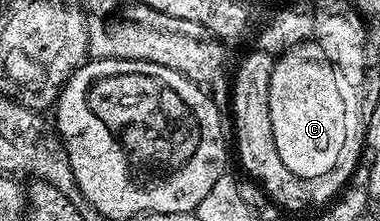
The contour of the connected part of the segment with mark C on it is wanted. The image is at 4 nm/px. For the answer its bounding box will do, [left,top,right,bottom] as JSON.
[232,39,346,179]

